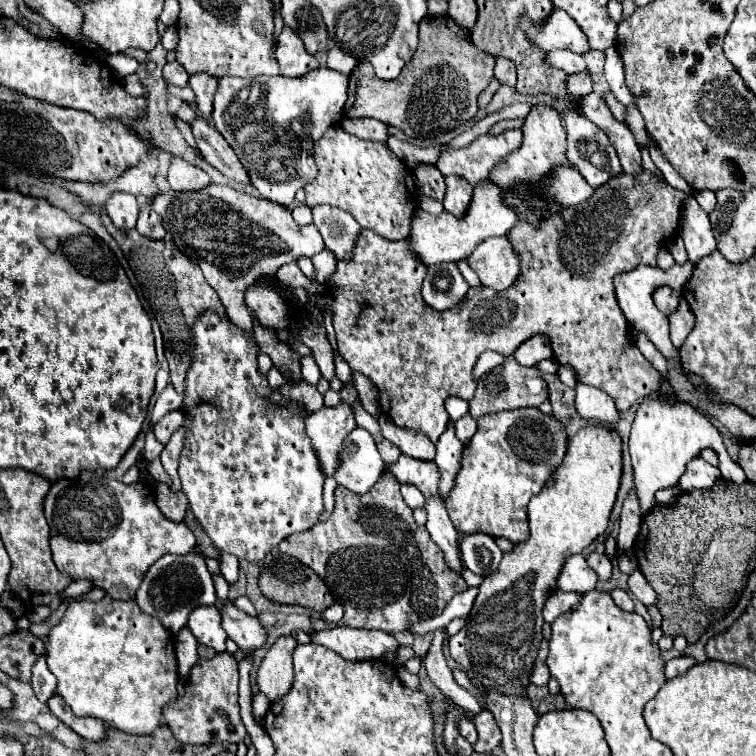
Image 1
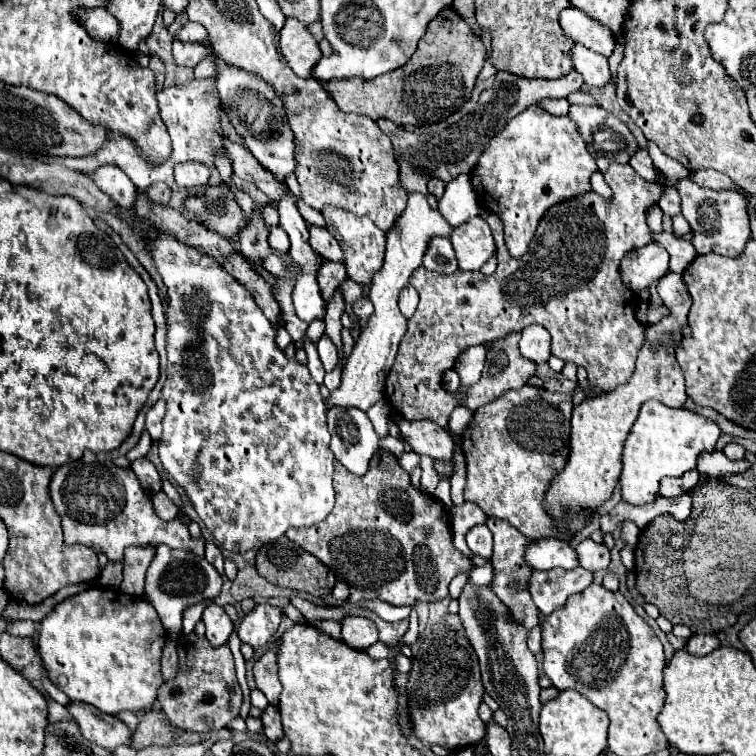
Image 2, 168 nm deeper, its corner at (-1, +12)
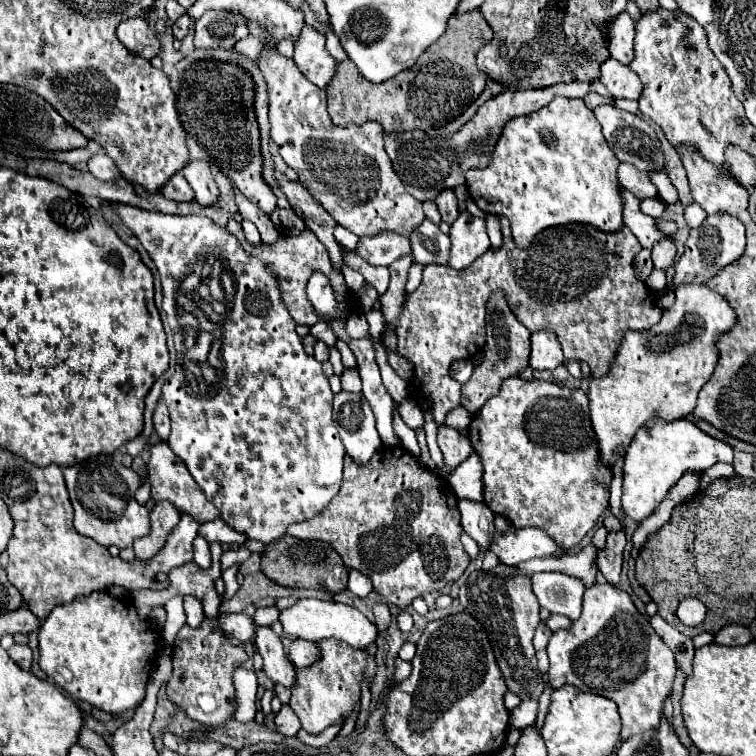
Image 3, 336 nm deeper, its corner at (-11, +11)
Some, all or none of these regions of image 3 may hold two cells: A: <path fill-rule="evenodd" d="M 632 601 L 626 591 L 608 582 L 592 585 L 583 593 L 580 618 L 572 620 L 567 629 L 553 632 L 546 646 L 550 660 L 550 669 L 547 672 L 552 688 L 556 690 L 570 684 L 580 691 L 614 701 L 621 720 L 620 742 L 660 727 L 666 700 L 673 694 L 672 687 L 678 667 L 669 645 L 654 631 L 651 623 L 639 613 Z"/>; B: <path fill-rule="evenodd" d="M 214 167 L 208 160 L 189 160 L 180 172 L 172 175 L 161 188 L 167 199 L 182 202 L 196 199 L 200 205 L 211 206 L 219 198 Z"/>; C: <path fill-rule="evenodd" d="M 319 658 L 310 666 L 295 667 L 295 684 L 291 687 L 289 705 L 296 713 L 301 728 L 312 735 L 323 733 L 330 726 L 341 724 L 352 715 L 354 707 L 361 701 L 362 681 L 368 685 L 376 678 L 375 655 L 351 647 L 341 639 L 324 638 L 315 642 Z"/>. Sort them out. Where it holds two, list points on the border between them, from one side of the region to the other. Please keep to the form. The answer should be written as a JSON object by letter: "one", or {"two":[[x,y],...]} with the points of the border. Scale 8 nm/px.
{"A":"one","B":{"two":[[179,172],[193,190],[193,198]]},"C":"one"}

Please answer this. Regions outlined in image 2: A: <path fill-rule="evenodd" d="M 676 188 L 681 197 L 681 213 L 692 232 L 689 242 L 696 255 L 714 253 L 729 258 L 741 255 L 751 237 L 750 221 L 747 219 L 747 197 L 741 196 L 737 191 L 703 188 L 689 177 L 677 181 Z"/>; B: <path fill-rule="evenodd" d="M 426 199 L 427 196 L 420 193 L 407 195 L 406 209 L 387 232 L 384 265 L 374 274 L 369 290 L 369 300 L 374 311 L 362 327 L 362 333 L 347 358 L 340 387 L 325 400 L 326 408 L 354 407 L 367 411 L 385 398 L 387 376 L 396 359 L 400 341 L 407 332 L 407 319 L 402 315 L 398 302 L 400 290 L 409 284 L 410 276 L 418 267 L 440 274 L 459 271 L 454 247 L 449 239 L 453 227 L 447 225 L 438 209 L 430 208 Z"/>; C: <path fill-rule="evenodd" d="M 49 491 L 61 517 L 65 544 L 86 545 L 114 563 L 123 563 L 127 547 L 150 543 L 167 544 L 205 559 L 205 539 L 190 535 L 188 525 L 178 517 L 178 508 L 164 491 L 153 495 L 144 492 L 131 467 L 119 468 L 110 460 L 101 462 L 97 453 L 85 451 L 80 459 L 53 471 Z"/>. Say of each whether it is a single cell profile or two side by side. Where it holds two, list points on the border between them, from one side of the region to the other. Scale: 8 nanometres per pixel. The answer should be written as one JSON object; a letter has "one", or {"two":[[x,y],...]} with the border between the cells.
{"A":"one","B":{"two":[[448,237],[434,235],[429,240],[422,254],[421,266]]},"C":{"two":[[151,495],[150,502],[153,511],[161,519],[170,520],[177,517]]}}

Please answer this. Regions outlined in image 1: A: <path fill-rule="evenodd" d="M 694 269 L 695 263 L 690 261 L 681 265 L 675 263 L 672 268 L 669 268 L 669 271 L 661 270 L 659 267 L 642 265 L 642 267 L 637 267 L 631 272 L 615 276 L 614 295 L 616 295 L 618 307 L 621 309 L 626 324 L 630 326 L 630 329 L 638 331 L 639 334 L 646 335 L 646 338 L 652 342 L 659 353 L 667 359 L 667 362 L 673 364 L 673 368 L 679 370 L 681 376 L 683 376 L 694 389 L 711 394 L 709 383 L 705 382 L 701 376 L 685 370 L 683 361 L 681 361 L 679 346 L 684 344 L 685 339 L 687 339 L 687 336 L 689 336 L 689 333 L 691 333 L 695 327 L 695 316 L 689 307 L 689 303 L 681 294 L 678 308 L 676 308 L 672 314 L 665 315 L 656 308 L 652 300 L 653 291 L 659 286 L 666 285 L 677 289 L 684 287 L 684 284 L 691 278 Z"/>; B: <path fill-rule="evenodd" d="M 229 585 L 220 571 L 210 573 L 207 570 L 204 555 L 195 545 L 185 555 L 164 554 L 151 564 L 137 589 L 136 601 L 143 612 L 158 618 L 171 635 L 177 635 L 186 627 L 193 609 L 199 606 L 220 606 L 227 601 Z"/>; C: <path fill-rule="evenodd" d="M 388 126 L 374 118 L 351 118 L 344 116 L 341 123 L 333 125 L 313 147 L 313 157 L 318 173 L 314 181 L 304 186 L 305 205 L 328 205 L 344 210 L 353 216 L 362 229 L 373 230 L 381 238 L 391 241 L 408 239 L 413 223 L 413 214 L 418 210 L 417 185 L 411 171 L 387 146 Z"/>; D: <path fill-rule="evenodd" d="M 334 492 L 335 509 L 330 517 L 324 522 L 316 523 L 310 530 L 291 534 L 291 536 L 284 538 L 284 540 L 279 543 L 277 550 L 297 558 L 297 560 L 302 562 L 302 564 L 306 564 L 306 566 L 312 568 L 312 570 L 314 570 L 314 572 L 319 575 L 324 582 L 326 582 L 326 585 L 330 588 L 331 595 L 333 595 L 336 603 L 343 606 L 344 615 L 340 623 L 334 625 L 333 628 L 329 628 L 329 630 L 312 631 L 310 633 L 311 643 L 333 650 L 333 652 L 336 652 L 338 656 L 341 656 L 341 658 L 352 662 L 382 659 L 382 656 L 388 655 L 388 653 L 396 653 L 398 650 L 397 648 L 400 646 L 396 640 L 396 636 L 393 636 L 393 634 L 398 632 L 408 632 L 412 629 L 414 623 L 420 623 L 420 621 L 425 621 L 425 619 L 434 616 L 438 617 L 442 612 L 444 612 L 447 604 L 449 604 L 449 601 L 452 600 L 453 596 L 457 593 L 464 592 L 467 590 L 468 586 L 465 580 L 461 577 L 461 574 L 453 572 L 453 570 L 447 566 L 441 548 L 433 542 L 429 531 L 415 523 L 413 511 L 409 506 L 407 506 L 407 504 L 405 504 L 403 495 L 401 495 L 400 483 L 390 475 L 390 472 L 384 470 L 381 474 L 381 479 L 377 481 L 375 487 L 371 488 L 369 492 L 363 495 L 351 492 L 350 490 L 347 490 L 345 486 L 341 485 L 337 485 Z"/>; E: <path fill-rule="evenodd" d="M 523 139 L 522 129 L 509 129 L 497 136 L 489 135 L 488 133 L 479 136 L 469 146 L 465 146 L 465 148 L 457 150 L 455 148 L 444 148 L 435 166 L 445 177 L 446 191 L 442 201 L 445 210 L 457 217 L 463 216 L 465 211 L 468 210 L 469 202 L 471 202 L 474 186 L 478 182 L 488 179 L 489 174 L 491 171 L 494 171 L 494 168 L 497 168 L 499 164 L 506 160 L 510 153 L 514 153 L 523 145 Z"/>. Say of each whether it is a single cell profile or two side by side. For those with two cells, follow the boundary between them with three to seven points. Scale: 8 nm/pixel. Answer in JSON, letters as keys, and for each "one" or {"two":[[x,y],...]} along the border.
{"A":{"two":[[668,315],[666,320],[669,327],[669,337],[678,346]]},"B":{"two":[[212,573],[211,580],[217,596],[216,604]]},"C":{"two":[[339,123],[342,129],[352,135],[362,139],[385,142]]},"D":{"two":[[339,624],[382,630],[392,634]]},"E":{"two":[[445,177],[451,174],[461,175],[473,187]]}}

